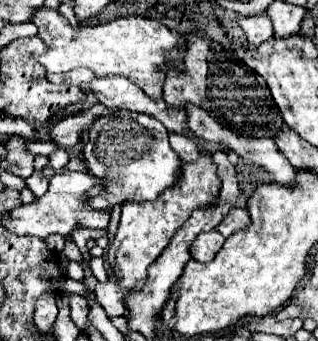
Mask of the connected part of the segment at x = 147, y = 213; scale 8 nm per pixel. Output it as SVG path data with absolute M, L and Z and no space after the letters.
M208 153L196 163L182 163L182 181L168 189L158 197L158 201L144 201L144 203L130 203L122 205L120 225L112 245L108 247L108 261L114 267L114 277L120 287L124 289L138 289L146 279L146 269L150 263L158 259L158 255L166 249L174 233L186 223L194 209L208 209L218 203L220 195L220 179L216 175L214 163L210 161Z

